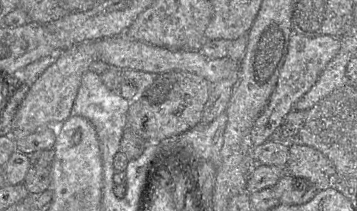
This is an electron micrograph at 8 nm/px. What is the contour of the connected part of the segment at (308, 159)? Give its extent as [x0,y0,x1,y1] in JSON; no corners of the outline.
[286,145,337,191]

